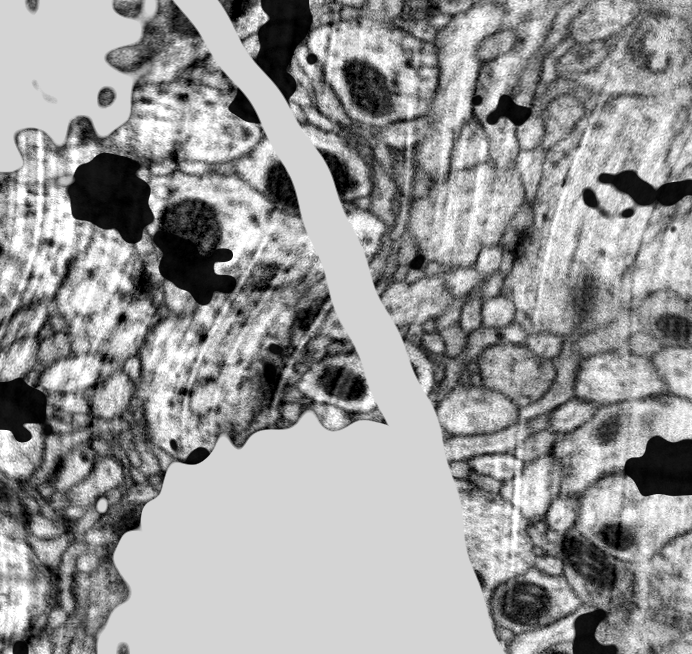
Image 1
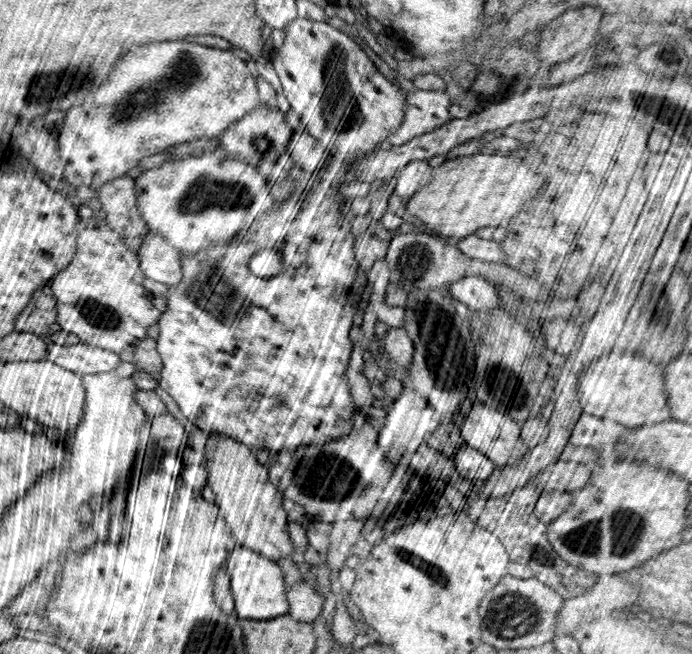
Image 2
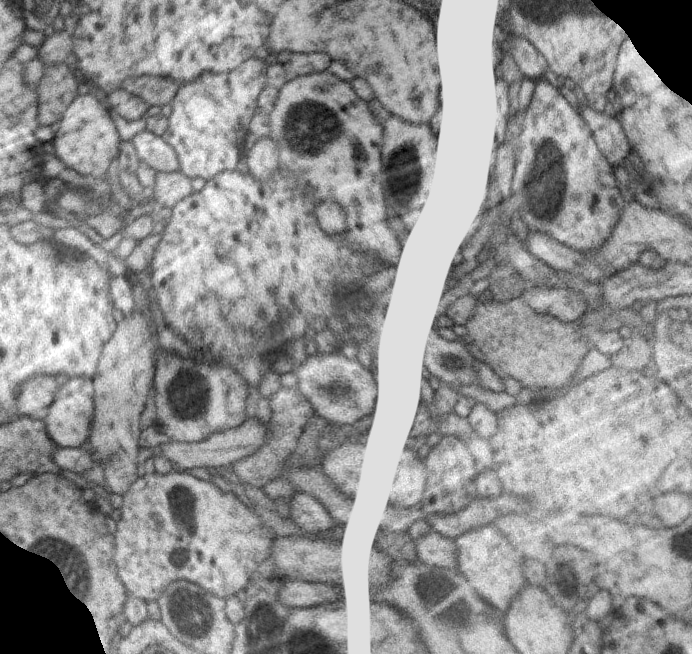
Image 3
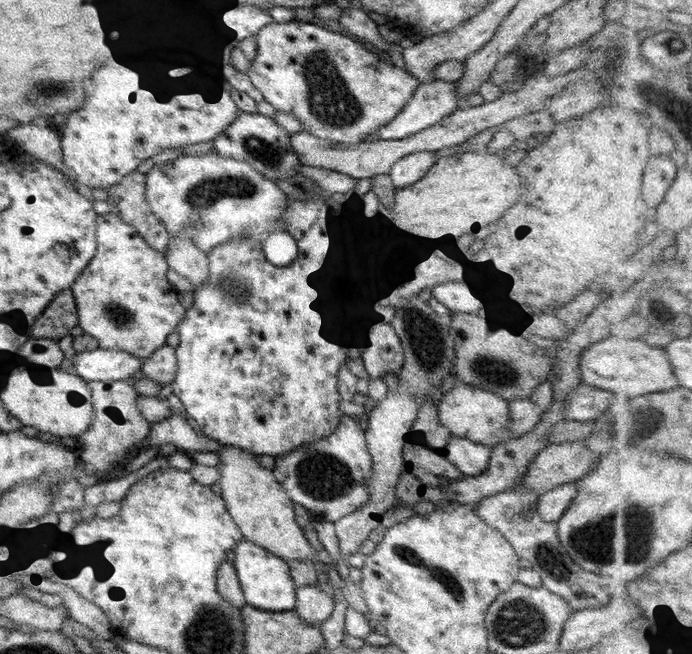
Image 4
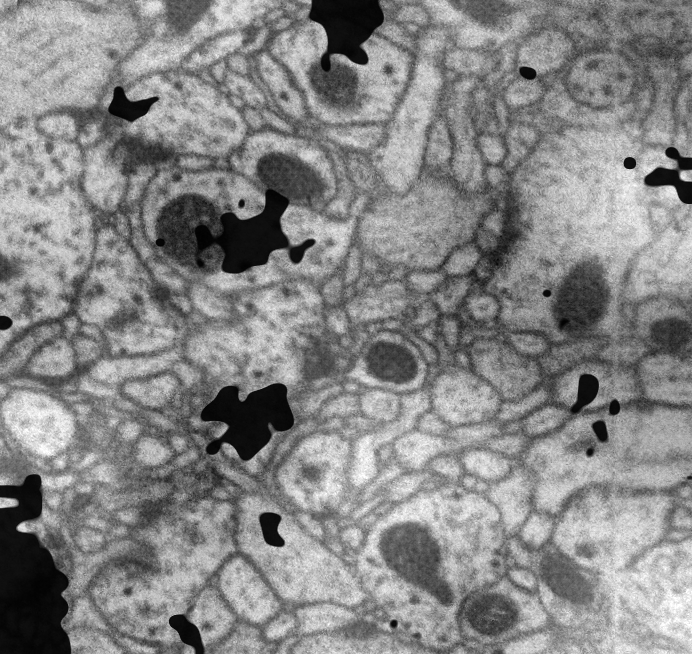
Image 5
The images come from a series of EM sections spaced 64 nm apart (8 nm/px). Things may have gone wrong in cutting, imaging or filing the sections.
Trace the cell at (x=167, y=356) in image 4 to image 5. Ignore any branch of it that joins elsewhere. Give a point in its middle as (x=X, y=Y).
(x=155, y=393)

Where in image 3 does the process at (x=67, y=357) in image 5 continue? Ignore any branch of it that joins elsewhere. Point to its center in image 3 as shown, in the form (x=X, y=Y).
(x=130, y=108)

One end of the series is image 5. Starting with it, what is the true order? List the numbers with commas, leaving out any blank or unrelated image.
5, 1, 3, 4, 2

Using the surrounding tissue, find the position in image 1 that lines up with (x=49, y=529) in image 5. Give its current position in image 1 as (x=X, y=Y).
(x=44, y=562)

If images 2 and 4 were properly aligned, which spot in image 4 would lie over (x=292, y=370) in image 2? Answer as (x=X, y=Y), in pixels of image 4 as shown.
(x=295, y=369)

